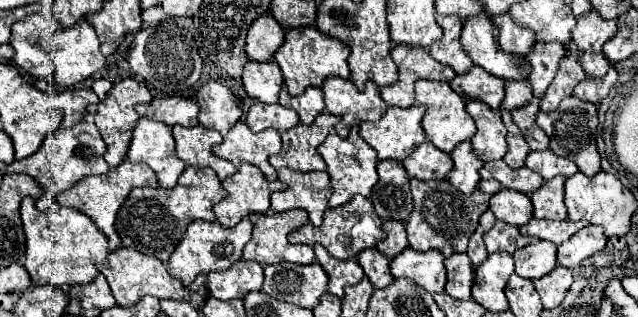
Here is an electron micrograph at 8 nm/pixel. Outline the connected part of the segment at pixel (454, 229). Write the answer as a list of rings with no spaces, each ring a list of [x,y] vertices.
[[[412,178],[412,196],[414,196],[414,210],[406,222],[406,232],[410,240],[410,248],[424,252],[428,248],[438,248],[444,258],[454,252],[464,252],[468,248],[468,240],[478,226],[478,218],[482,212],[488,210],[488,200],[492,194],[500,190],[498,182],[494,180],[480,180],[472,194],[462,194],[454,190],[448,180],[414,180]]]

